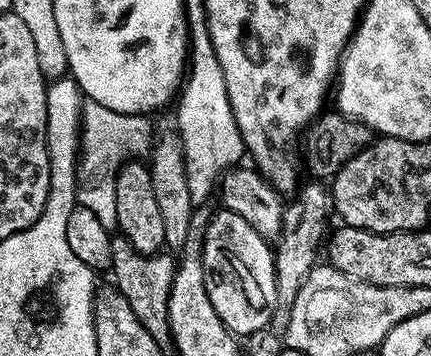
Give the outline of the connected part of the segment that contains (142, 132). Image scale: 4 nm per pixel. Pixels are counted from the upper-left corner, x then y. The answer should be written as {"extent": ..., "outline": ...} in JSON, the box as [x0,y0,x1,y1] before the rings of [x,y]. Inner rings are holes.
{"extent":[77,100,155,231],"outline":[[[86,100],[81,107],[81,147],[77,162],[77,204],[92,211],[110,231],[117,229],[115,183],[117,173],[127,161],[141,159],[152,150],[155,140],[148,116],[120,113],[103,107],[103,103]]]}

